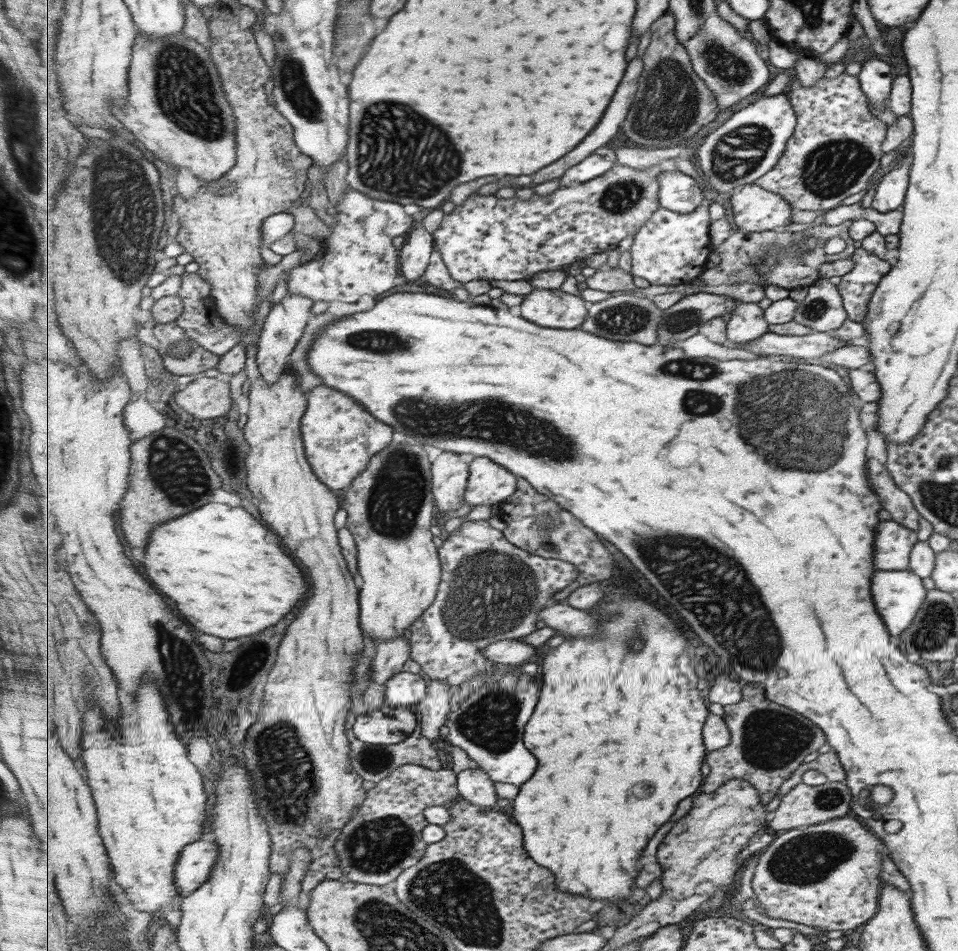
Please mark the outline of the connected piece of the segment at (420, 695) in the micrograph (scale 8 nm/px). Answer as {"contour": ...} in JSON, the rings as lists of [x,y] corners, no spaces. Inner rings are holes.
{"contour":[[[398,672],[386,682],[384,704],[389,707],[408,707],[414,709],[427,696],[428,686],[419,673]]]}

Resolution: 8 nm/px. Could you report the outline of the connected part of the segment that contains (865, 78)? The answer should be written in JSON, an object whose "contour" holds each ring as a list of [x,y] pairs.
{"contour":[[[867,56],[861,62],[861,70],[856,77],[860,81],[860,89],[864,91],[867,102],[874,108],[882,108],[886,104],[891,76],[891,68],[873,56]]]}

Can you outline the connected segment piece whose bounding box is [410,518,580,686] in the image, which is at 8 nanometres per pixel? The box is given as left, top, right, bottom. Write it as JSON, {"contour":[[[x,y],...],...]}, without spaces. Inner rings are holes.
{"contour":[[[489,519],[477,520],[477,521],[464,521],[458,529],[452,531],[449,535],[444,535],[444,544],[440,550],[441,562],[443,563],[444,576],[441,581],[441,588],[438,592],[436,601],[424,612],[423,617],[417,620],[410,629],[410,643],[412,646],[412,660],[416,661],[422,671],[427,674],[431,679],[437,679],[438,681],[445,681],[452,686],[457,686],[461,682],[465,682],[473,677],[477,676],[477,672],[487,672],[487,670],[495,670],[495,666],[503,665],[502,663],[493,662],[489,660],[487,654],[484,654],[484,650],[489,648],[494,642],[502,640],[523,640],[531,633],[535,633],[537,630],[537,620],[540,620],[540,612],[545,610],[547,606],[553,601],[553,596],[561,590],[565,590],[567,586],[571,586],[577,576],[580,575],[580,570],[577,570],[576,564],[571,562],[565,562],[565,560],[542,557],[538,554],[533,554],[532,551],[523,550],[518,546],[513,545],[504,535],[504,531],[493,528]]]}

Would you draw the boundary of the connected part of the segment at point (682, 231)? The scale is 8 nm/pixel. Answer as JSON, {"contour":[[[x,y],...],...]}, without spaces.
{"contour":[[[701,205],[693,212],[683,214],[661,208],[653,213],[649,222],[645,223],[637,232],[634,243],[630,248],[632,254],[633,277],[645,279],[651,285],[659,286],[677,286],[677,284],[687,284],[695,282],[703,277],[709,254],[711,254],[711,239],[709,230],[712,230],[711,216],[709,216],[709,205]]]}

